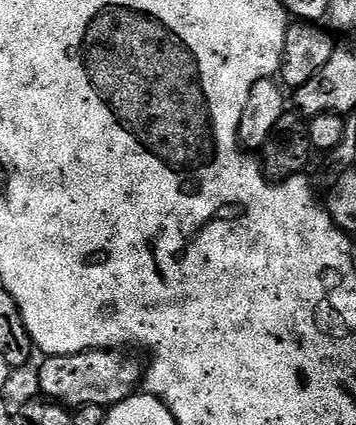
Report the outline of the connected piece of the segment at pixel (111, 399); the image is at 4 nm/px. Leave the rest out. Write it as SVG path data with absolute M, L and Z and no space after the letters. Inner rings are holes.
M123 349L87 350L81 354L48 356L40 366L40 390L45 399L67 408L103 406L111 408L137 393L145 367Z

